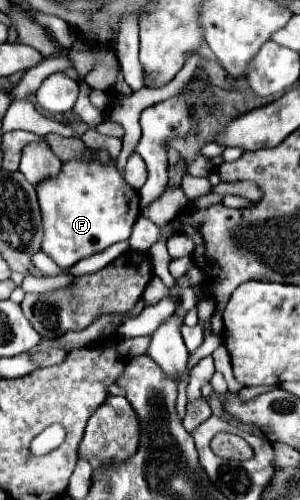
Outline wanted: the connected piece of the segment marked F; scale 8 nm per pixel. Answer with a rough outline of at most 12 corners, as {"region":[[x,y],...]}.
{"region":[[94,149],[36,185],[62,269],[126,241],[138,191]]}

